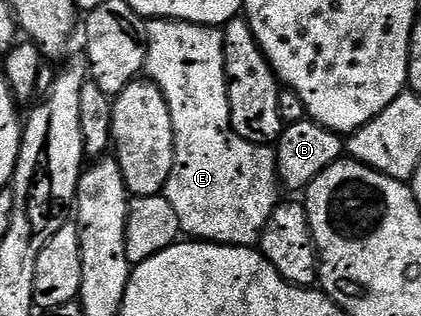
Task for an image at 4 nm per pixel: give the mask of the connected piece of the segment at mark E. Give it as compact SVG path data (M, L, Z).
M177 19L149 20L146 23L144 71L149 82L156 84L160 93L164 93L164 101L172 113L174 164L164 194L168 205L176 209L176 217L182 226L181 234L194 241L220 243L223 247L254 247L262 238L268 217L280 202L280 184L274 166L275 148L244 141L244 137L232 129L221 30Z

